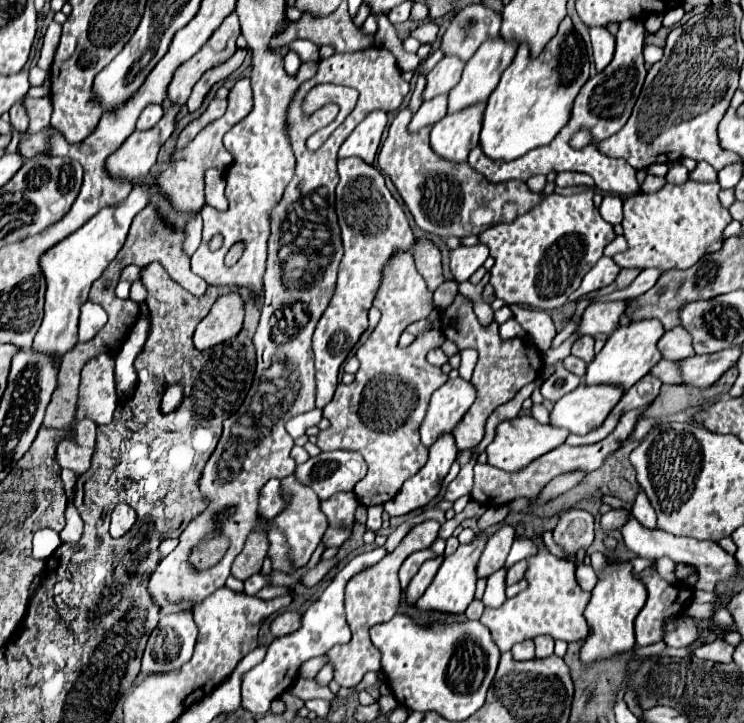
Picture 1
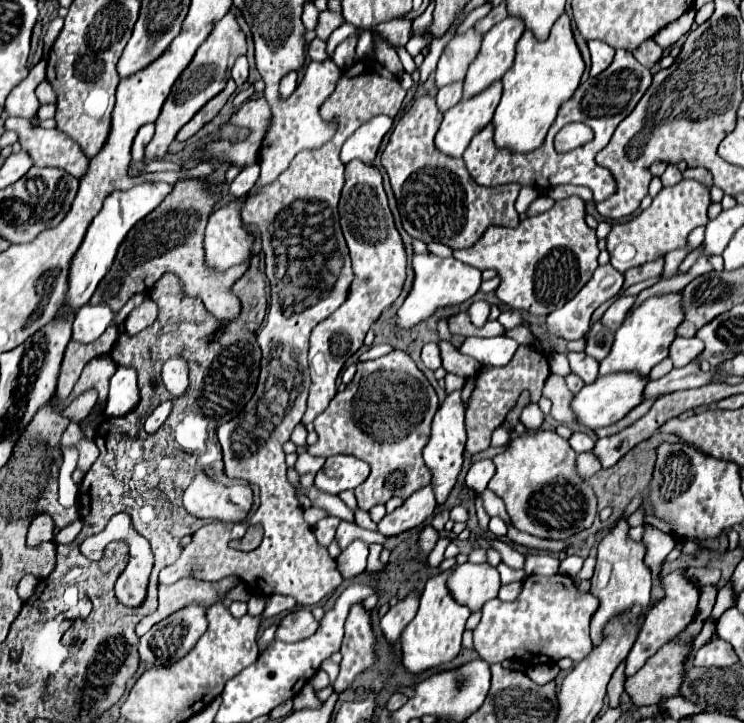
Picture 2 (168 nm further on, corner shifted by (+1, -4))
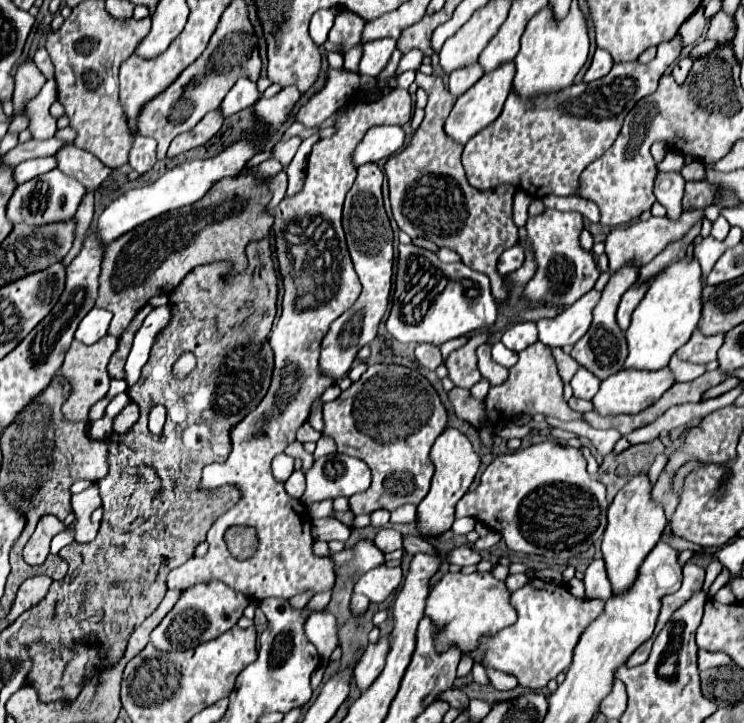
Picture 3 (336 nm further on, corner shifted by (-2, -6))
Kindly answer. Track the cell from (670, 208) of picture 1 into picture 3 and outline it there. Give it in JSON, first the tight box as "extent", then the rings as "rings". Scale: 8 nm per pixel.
{"extent":[604,209,704,273],"rings":[[[692,209],[692,211],[684,211],[680,215],[680,219],[650,217],[648,221],[636,221],[636,223],[630,223],[628,227],[612,229],[604,241],[606,255],[610,259],[610,273],[616,273],[628,265],[642,267],[642,265],[650,263],[662,249],[666,249],[670,243],[676,243],[678,239],[682,239],[702,217],[704,217],[704,209]]]}

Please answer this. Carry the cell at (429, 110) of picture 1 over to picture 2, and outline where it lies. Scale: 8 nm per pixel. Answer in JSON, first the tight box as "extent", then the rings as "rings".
{"extent":[437,81,463,113],"rings":[[[455,81],[451,85],[445,85],[437,93],[437,107],[445,113],[447,109],[451,109],[453,105],[457,105],[461,101],[461,95],[463,95],[463,81]]]}

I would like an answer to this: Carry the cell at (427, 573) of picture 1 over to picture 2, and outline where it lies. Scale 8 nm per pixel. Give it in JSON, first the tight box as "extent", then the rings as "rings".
{"extent":[379,593,421,645],"rings":[[[411,593],[401,603],[397,603],[395,607],[391,607],[385,613],[385,617],[381,617],[379,627],[381,627],[381,631],[383,631],[383,635],[385,635],[385,639],[387,639],[389,645],[393,645],[393,643],[399,641],[403,625],[409,625],[409,621],[415,617],[417,607],[419,607],[419,599],[421,599],[419,593]]]}

